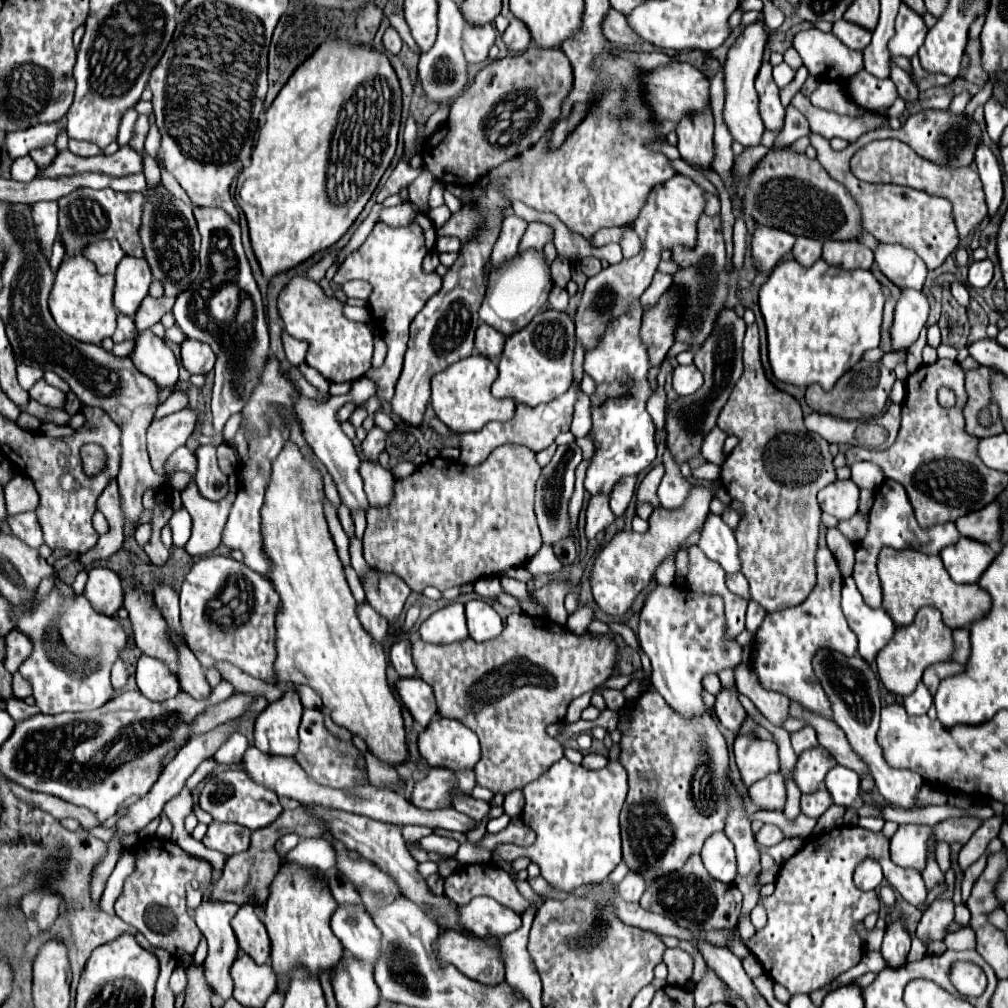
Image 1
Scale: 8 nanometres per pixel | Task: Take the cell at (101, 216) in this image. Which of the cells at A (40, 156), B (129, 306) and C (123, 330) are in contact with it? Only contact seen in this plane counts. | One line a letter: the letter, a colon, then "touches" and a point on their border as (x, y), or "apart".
A: apart
B: touches (133, 256)
C: apart

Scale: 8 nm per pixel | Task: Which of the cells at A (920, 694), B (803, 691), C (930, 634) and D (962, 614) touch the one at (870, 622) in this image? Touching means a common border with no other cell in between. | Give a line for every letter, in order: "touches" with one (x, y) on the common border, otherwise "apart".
A: apart
B: touches (846, 619)
C: touches (885, 644)
D: touches (889, 615)

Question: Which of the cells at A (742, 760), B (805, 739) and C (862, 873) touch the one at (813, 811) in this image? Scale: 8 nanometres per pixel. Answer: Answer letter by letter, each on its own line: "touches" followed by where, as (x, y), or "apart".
A: apart
B: apart
C: apart

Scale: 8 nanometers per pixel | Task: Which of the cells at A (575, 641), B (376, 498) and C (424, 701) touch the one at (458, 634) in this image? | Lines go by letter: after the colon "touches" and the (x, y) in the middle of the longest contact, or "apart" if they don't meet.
A: touches (439, 644)
B: apart
C: apart

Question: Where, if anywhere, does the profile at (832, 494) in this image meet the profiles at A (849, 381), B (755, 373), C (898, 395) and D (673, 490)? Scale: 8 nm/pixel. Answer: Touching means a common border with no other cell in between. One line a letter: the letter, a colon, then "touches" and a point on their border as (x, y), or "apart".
A: apart
B: touches (817, 494)
C: apart
D: apart

